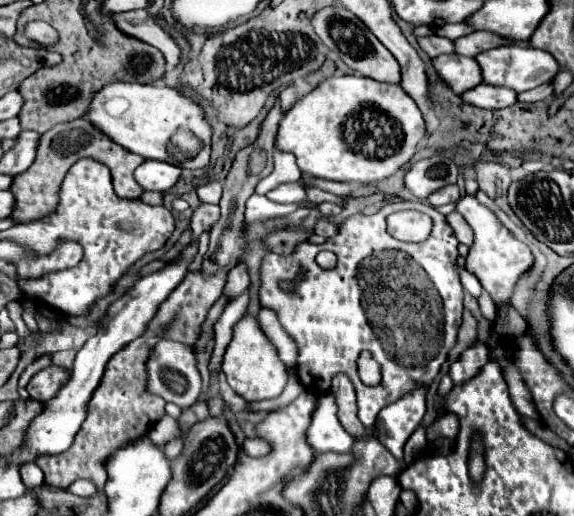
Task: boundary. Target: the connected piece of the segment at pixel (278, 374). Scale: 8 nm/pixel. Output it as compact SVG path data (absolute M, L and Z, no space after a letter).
M249 312L243 314L243 318L233 326L233 338L227 346L221 370L225 372L229 386L239 396L243 396L247 402L277 398L285 390L287 380L289 380L287 366L285 366L285 362L281 362L277 348L271 344L271 340L261 330L257 316L253 316Z

